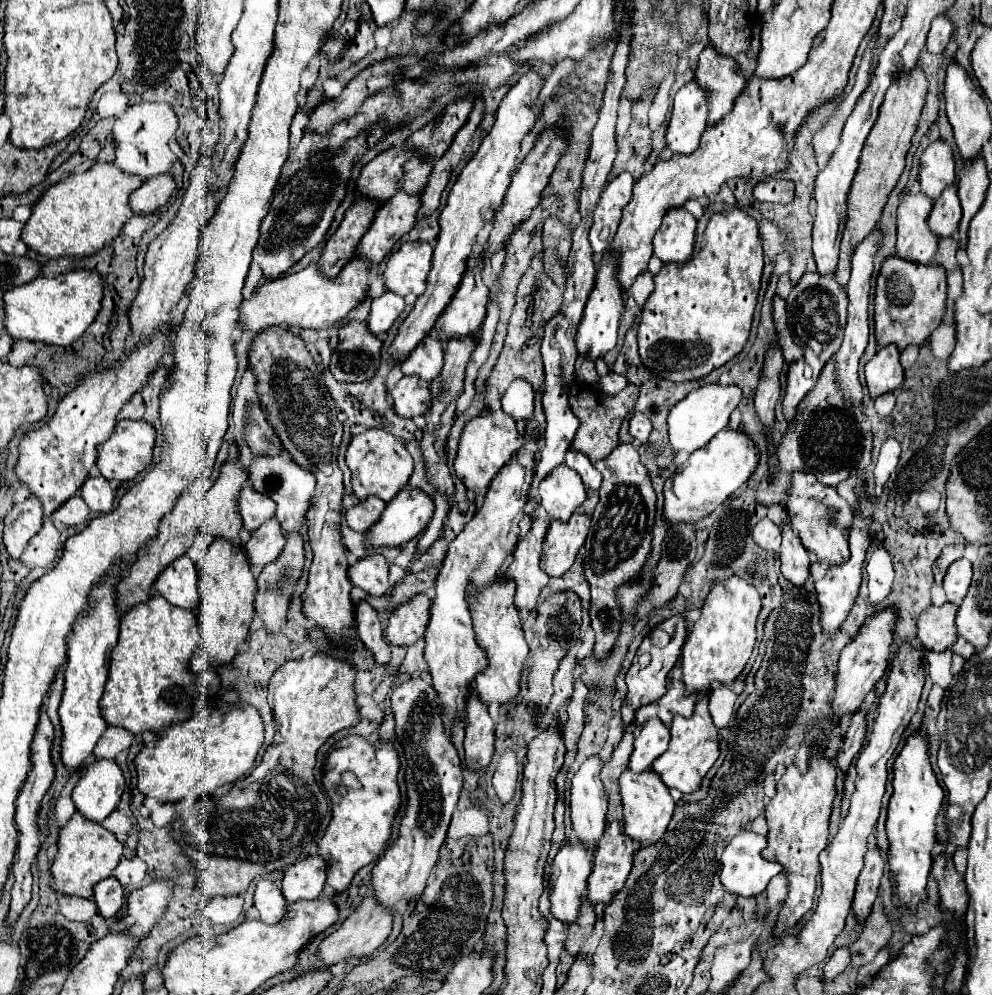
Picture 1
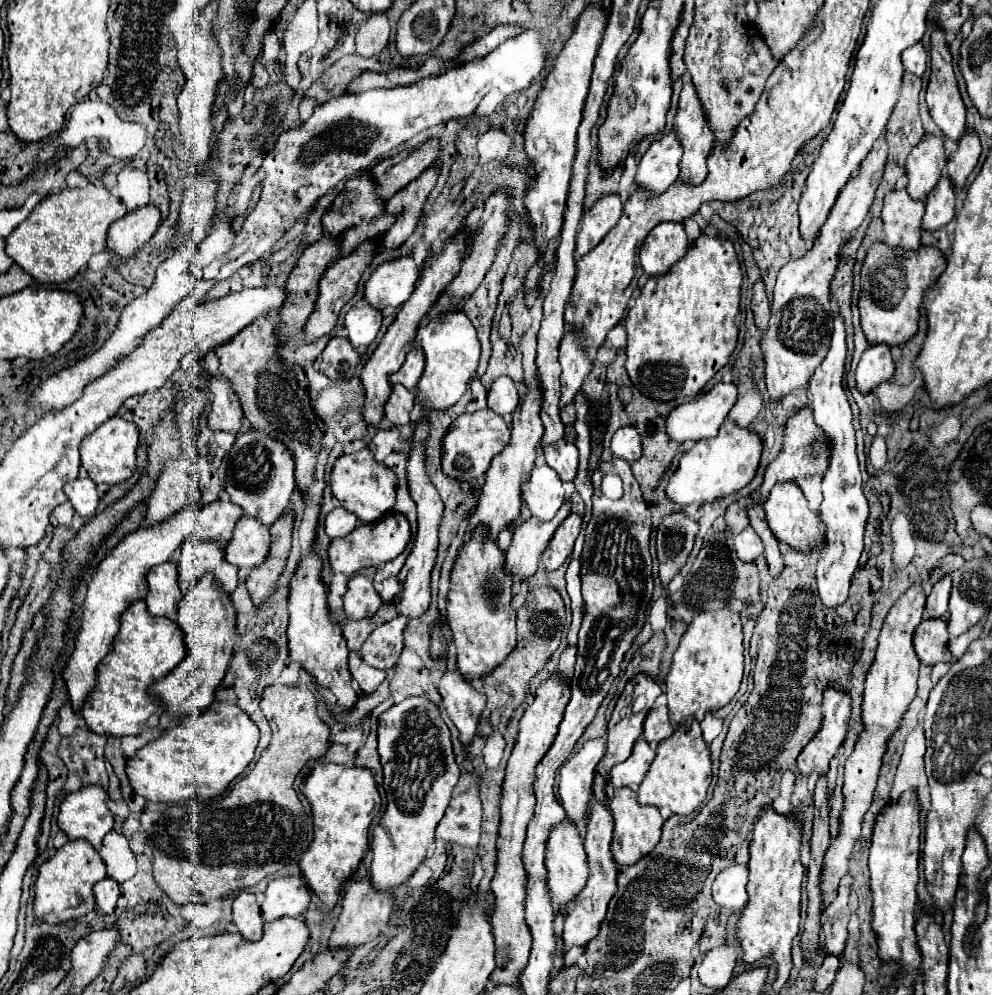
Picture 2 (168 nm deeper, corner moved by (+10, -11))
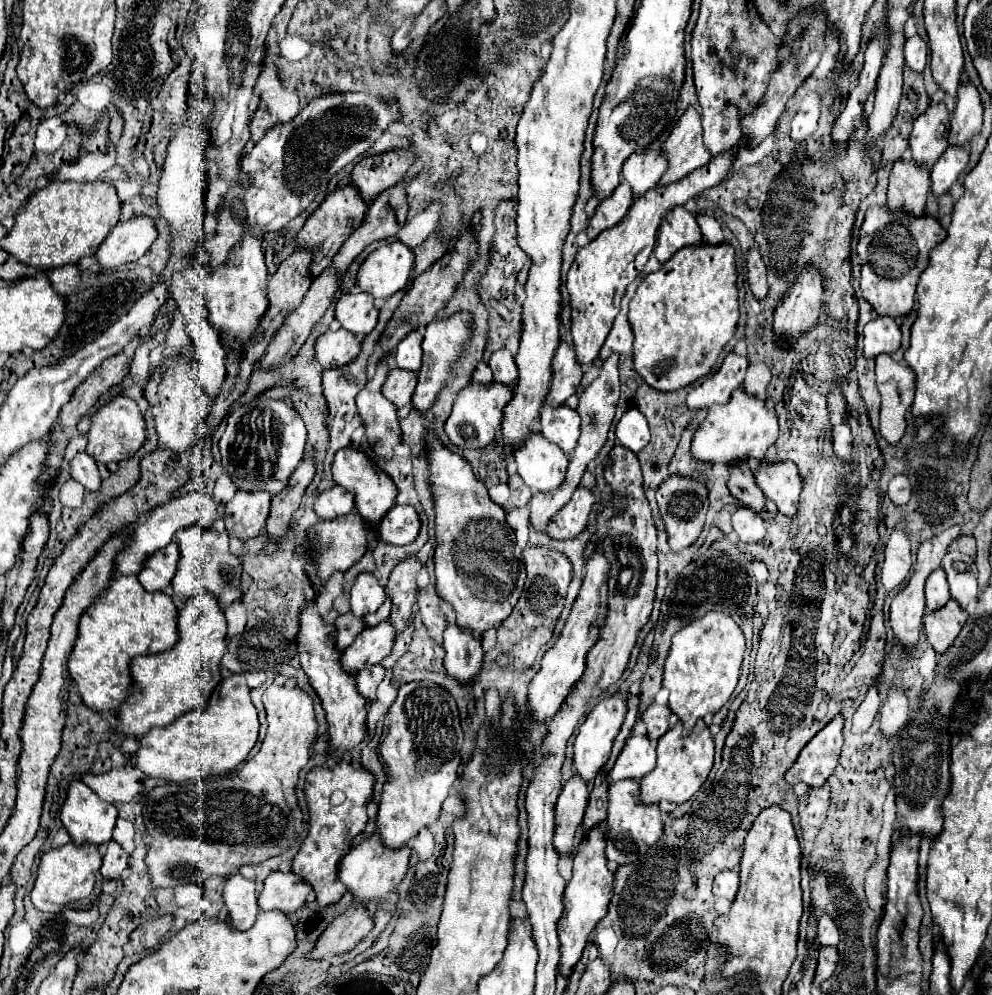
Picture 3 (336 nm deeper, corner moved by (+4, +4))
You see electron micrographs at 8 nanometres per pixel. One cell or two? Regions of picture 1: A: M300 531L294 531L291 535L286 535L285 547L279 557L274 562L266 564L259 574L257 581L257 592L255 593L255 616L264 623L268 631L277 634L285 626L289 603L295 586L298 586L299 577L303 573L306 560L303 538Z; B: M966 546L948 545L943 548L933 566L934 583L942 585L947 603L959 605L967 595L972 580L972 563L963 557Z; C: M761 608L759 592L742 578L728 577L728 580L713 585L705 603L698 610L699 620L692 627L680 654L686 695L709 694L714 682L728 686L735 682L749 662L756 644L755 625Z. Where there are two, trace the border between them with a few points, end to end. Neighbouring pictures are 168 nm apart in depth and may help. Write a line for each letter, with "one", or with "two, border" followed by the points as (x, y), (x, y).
A: one
B: two, border (962, 557), (957, 559), (946, 570), (942, 577), (942, 584)
C: one

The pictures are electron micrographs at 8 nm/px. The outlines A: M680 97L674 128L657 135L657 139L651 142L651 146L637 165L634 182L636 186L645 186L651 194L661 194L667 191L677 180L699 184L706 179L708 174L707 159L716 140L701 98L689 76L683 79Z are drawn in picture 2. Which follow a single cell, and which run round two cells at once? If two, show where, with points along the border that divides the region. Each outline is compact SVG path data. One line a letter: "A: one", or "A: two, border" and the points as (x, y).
A: two, border (674, 127), (679, 135), (680, 144), (683, 147), (678, 179)

